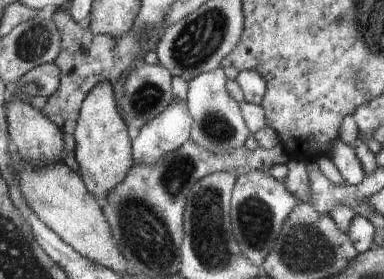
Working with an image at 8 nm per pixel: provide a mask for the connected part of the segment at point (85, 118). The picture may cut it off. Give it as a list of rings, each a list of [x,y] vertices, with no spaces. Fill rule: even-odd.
[[[104,81],[98,83],[86,96],[80,106],[78,123],[73,133],[75,139],[74,157],[80,168],[79,176],[84,181],[86,189],[99,201],[103,202],[106,195],[116,189],[128,175],[134,165],[131,140],[133,134],[124,123],[116,101],[114,101],[114,88],[111,83]]]

